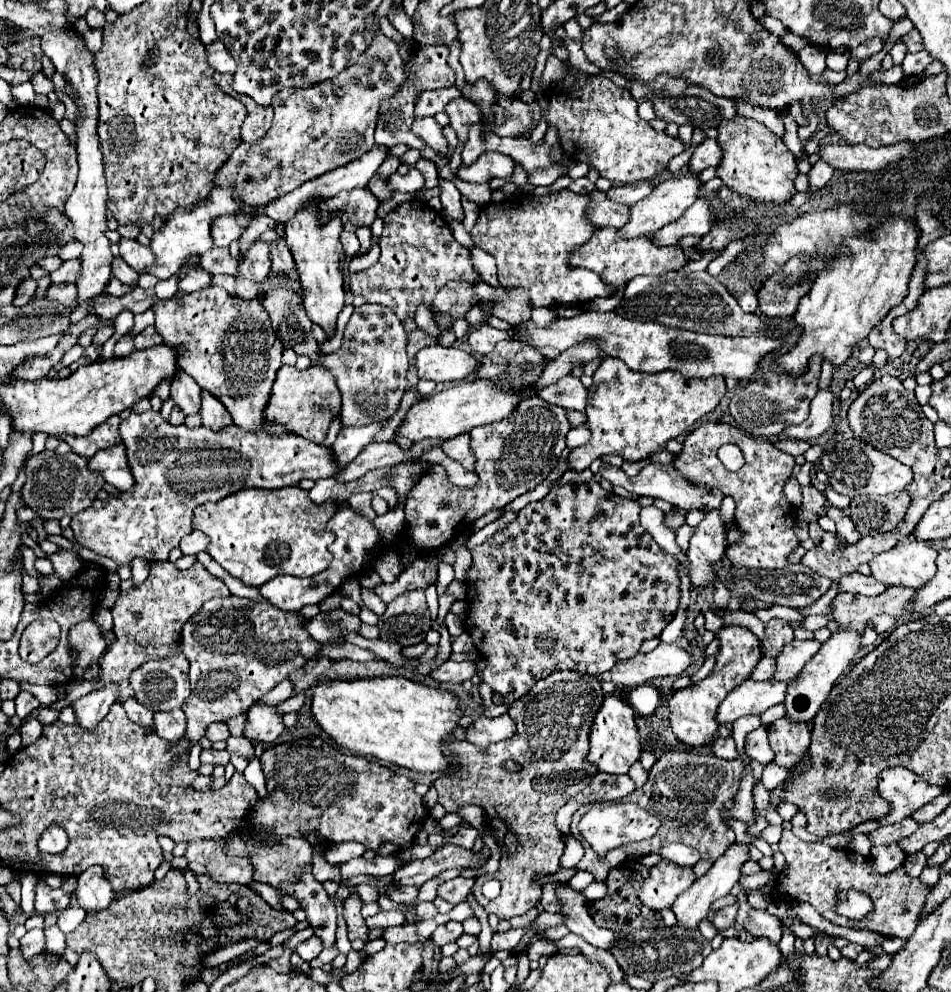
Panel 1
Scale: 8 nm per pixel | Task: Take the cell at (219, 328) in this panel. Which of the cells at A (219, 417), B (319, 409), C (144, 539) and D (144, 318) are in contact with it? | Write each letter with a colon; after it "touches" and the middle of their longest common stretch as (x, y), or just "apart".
A: touches (221, 404)
B: touches (270, 395)
C: touches (248, 430)
D: touches (155, 315)

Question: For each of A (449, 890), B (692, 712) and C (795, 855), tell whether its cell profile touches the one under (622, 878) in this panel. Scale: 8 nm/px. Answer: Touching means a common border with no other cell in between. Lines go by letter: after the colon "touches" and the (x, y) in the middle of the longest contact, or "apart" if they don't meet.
A: apart
B: apart
C: apart

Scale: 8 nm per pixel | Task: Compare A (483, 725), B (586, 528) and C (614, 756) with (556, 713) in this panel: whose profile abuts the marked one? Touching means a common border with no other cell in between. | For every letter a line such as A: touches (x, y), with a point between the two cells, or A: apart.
A: touches (498, 740)
B: touches (550, 674)
C: touches (588, 736)

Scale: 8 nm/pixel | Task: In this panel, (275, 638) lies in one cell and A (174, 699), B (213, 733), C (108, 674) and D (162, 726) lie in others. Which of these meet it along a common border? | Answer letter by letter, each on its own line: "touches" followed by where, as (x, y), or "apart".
A: touches (188, 677)
B: touches (213, 723)
C: touches (194, 614)
D: touches (186, 720)

